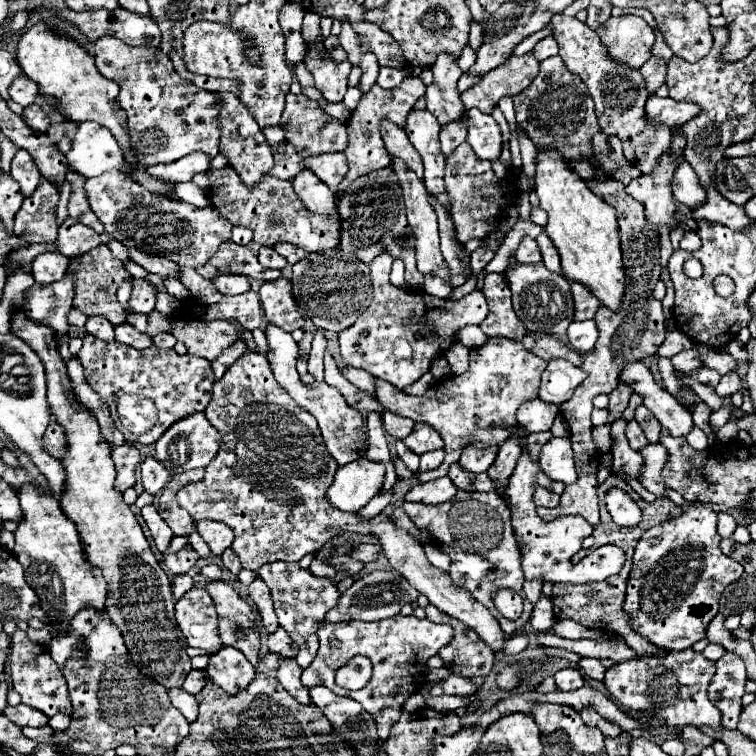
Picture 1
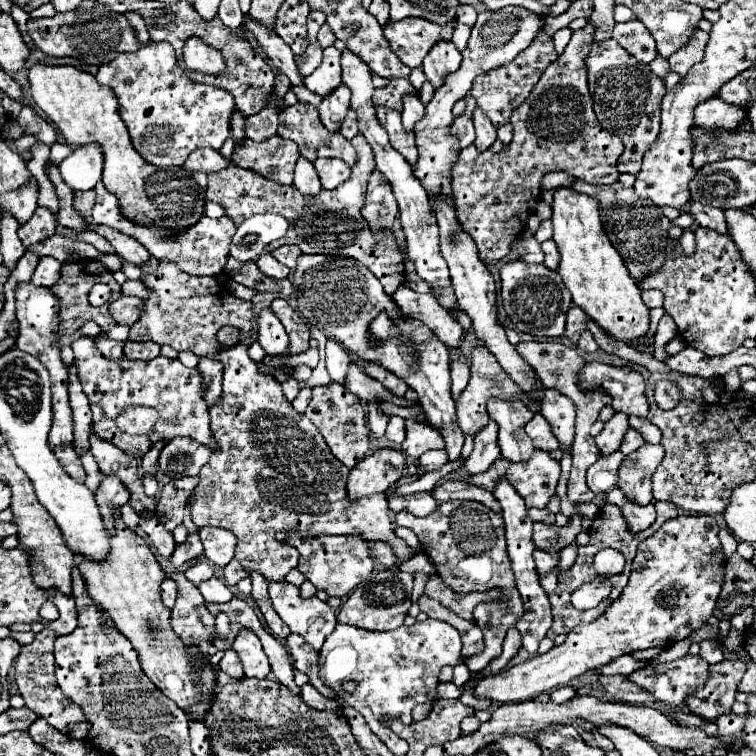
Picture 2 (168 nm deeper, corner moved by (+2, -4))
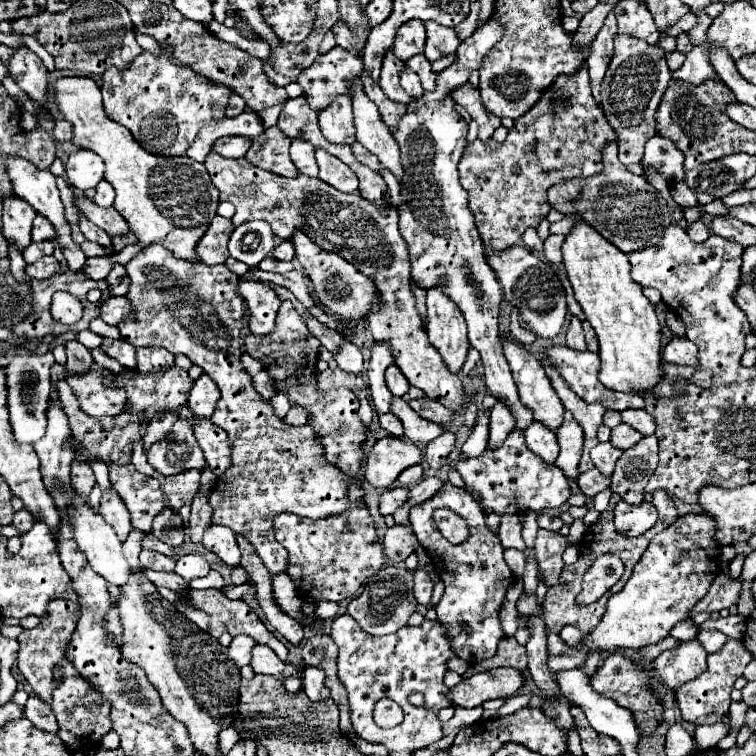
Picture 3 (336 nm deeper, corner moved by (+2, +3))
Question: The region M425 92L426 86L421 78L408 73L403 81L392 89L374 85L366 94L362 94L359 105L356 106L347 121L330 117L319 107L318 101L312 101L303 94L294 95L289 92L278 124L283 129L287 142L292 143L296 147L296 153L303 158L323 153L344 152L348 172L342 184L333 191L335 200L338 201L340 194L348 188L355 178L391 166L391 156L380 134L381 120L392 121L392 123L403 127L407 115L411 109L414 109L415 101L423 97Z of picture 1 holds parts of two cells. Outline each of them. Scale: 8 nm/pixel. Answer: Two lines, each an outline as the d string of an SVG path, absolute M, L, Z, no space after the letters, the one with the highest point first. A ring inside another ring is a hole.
M406 74L403 81L392 89L385 89L379 85L374 85L366 94L362 94L359 105L356 106L348 120L346 121L346 130L348 134L348 145L345 148L344 155L348 164L348 172L342 184L334 190L335 200L339 200L340 194L348 188L349 184L355 178L371 173L371 171L381 170L384 167L391 166L390 154L388 153L383 138L380 134L381 120L392 121L401 127L405 125L407 115L414 109L415 101L423 97L426 92L426 86L421 78Z
M288 93L278 124L283 129L287 142L292 143L296 147L296 153L303 158L323 153L344 152L348 145L346 121L333 119L319 107L318 101L312 101L303 94Z

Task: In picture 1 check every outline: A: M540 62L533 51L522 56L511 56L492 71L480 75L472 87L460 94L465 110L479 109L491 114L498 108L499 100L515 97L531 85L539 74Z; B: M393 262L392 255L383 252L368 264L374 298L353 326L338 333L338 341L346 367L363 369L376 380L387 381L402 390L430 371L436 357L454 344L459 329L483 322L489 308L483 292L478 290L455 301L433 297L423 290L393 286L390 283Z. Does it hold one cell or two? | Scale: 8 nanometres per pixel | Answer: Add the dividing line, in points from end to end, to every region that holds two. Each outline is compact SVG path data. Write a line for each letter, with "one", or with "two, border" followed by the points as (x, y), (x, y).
A: one
B: one

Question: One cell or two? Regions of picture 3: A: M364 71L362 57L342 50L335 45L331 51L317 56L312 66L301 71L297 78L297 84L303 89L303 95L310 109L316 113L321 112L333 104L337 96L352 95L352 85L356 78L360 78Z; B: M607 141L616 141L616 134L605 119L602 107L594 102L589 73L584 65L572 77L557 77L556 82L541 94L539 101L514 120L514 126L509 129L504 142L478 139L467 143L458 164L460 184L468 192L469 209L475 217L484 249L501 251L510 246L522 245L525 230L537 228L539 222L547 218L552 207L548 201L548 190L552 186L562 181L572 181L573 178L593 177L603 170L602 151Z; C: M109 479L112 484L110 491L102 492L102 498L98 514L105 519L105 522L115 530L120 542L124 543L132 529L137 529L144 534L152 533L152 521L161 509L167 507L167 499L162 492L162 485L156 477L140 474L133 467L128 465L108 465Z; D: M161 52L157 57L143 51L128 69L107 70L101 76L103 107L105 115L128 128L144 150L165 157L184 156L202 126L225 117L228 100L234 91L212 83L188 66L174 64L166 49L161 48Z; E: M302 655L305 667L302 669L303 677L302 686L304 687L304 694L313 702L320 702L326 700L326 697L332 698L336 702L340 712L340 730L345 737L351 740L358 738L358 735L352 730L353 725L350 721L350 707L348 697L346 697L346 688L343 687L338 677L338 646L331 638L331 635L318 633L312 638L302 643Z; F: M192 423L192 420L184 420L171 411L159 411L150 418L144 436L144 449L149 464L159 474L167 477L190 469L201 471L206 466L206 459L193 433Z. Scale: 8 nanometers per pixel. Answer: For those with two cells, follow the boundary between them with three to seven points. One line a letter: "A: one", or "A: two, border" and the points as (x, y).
A: one
B: one
C: two, border (112, 489), (115, 490), (117, 496), (126, 507), (132, 528)
D: one
E: two, border (305, 667), (307, 665), (314, 665), (325, 672), (324, 685), (330, 696)
F: two, border (178, 417), (165, 435), (155, 441), (146, 451)

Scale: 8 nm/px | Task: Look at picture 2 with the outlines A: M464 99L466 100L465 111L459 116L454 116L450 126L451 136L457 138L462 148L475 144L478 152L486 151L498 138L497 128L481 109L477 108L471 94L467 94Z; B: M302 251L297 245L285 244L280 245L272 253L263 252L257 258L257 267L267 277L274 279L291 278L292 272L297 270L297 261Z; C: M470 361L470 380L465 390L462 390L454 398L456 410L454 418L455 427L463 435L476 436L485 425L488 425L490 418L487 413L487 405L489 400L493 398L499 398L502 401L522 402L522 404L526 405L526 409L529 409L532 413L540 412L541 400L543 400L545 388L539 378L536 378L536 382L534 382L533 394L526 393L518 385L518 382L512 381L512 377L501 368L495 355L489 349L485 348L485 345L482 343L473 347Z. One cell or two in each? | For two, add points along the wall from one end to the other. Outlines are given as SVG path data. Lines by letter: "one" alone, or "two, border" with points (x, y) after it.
A: two, border (476, 107), (471, 114), (475, 131), (474, 143)
B: two, border (270, 254), (281, 263), (291, 272)
C: one

